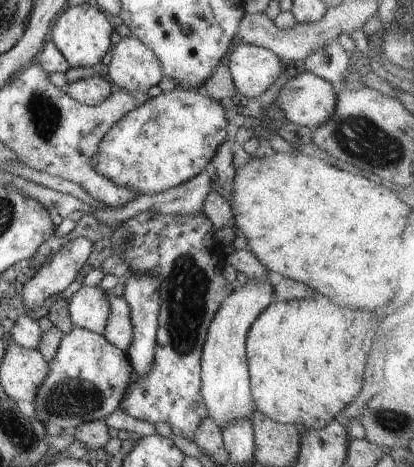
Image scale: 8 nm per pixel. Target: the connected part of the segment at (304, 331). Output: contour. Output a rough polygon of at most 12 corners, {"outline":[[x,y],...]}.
{"outline":[[274,300],[246,336],[255,410],[325,428],[380,323]]}

